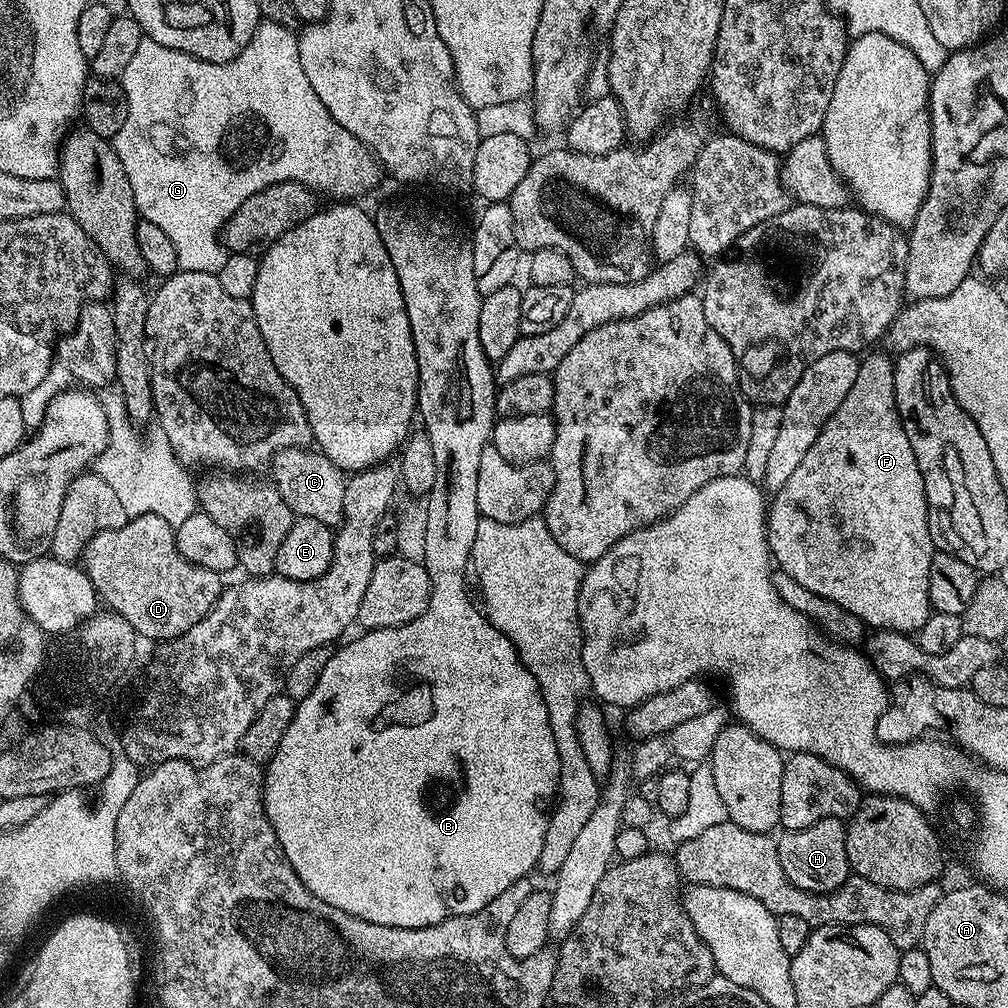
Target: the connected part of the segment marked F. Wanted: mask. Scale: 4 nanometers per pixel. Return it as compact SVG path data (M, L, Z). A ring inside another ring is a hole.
M876 352L863 357L850 394L846 394L814 446L806 450L806 458L798 462L794 474L786 478L786 484L767 505L768 550L775 567L790 574L798 586L838 602L838 606L864 621L869 629L916 634L930 615L928 575L934 533L928 519L924 479L896 409L895 370L891 355Z

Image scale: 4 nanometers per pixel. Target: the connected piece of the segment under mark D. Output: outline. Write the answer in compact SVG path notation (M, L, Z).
M142 514L128 519L126 526L94 534L84 551L82 567L97 597L130 622L137 637L155 642L178 638L202 622L226 587L220 581L221 573L194 566L178 554L174 529L156 514Z

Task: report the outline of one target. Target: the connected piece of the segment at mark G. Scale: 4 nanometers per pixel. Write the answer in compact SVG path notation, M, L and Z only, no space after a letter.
M264 20L242 54L225 64L211 64L144 38L126 66L122 77L126 96L168 96L168 108L148 108L148 118L170 118L200 150L212 148L212 160L196 160L196 156L192 156L192 160L122 162L122 170L126 170L126 178L130 178L130 190L134 190L137 213L166 230L170 242L174 242L174 254L178 254L181 272L215 274L220 271L226 255L222 243L224 223L250 194L258 194L258 190L266 190L266 186L298 182L321 197L333 196L331 199L336 202L352 202L357 199L355 196L370 191L382 177L380 161L371 150L354 138L350 130L340 126L330 110L322 106L318 94L314 94L314 86L306 79L298 58L296 37L293 29Z

